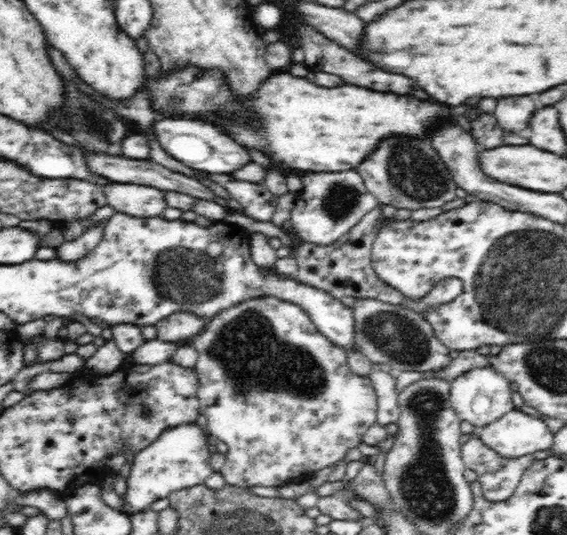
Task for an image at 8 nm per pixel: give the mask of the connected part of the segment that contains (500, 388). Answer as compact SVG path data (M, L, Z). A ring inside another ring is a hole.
M491 367L469 370L454 379L450 386L450 400L466 428L487 426L514 409L510 380Z

